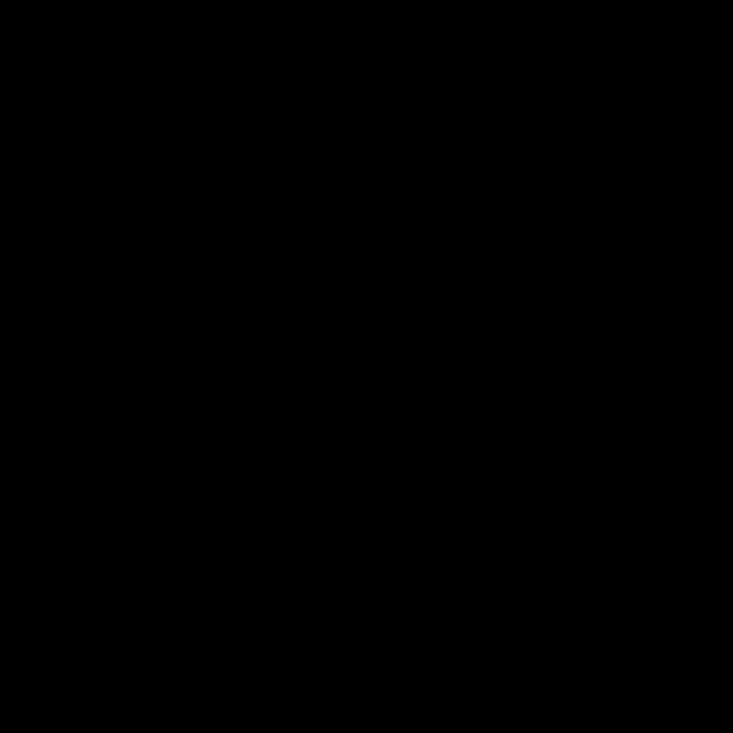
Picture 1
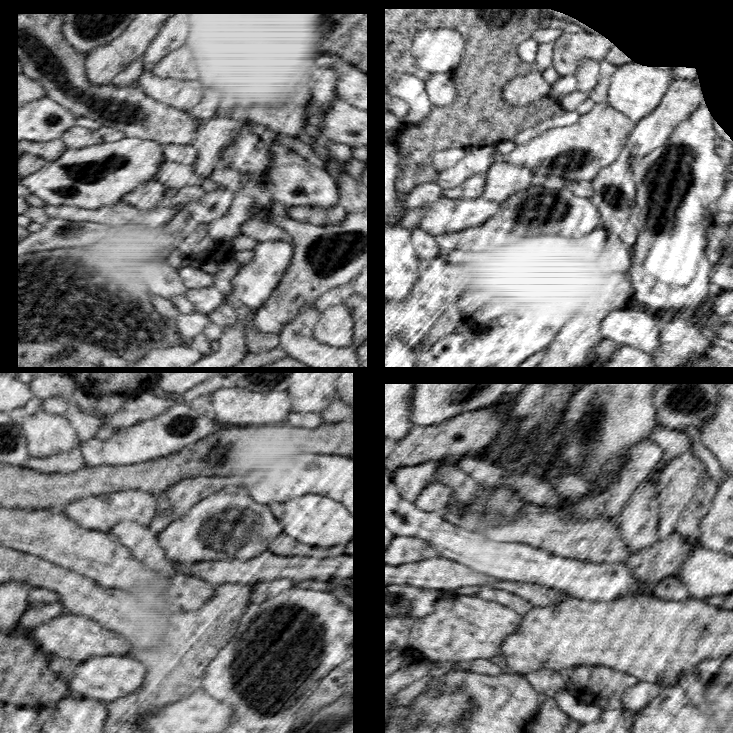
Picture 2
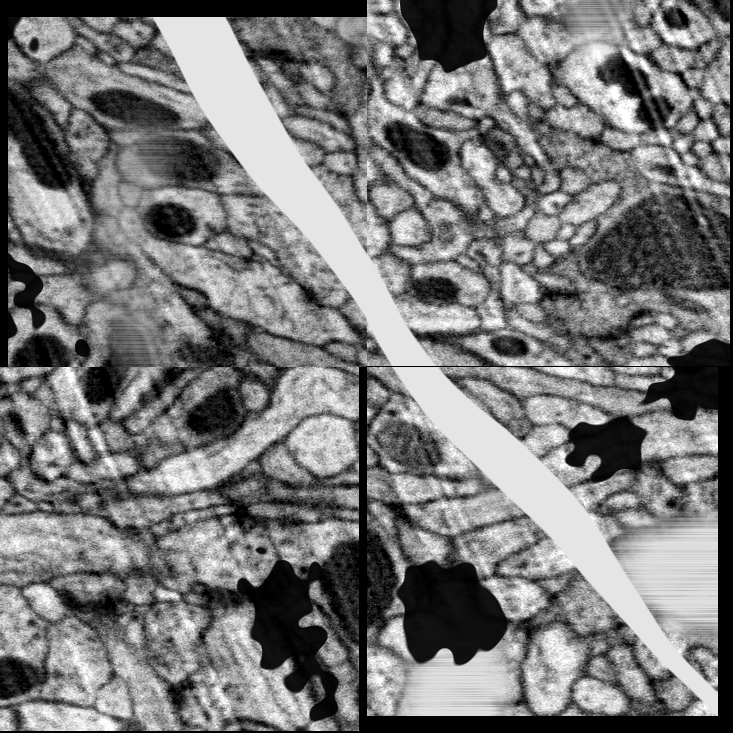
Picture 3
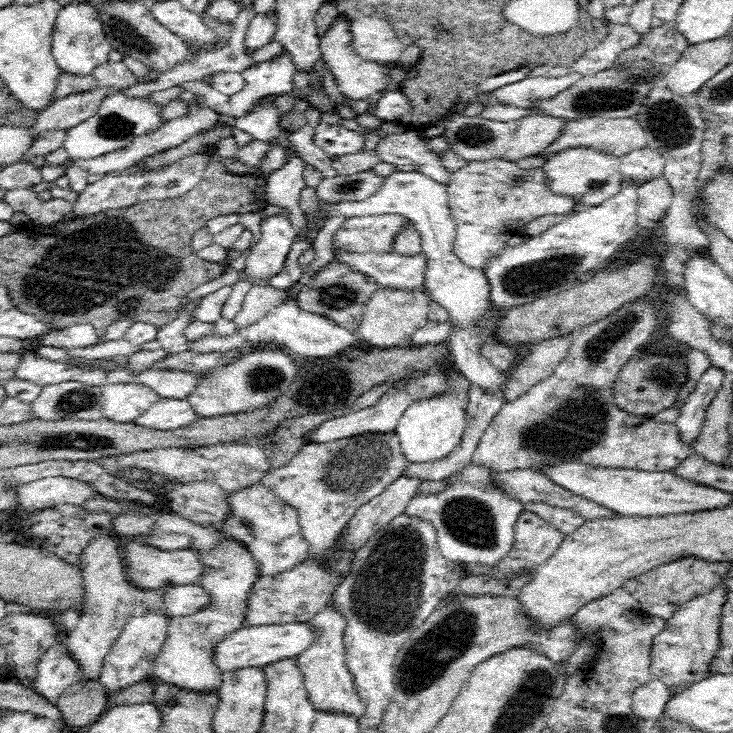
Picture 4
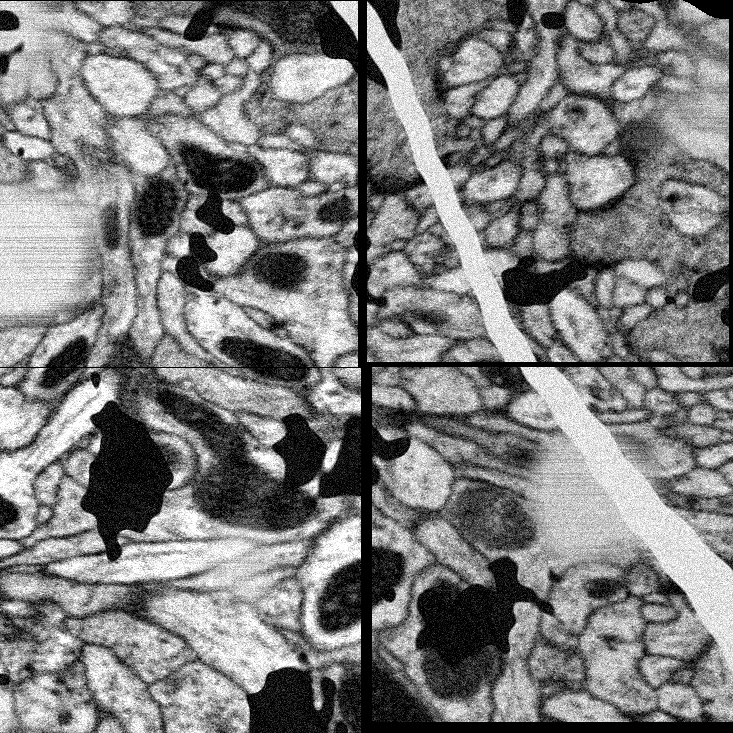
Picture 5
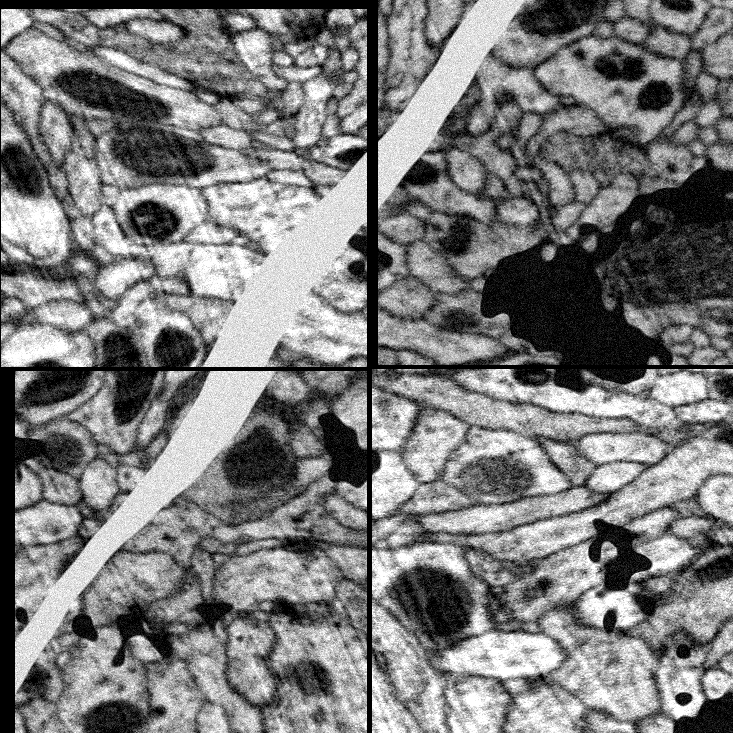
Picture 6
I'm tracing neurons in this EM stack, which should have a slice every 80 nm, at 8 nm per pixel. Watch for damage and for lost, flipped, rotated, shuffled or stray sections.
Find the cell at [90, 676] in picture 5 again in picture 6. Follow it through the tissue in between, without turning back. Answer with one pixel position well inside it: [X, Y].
[174, 700]

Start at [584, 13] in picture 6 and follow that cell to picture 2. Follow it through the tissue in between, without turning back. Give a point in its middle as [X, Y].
[34, 40]

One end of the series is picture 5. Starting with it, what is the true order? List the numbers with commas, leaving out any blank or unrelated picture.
5, 4, 2, 3, 6

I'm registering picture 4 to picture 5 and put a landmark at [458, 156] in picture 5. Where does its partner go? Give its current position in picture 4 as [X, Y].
[380, 120]

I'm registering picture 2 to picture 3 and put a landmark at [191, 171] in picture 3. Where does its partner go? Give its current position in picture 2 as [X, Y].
[525, 225]

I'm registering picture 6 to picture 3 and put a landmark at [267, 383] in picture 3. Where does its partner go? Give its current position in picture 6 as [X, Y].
[308, 421]

